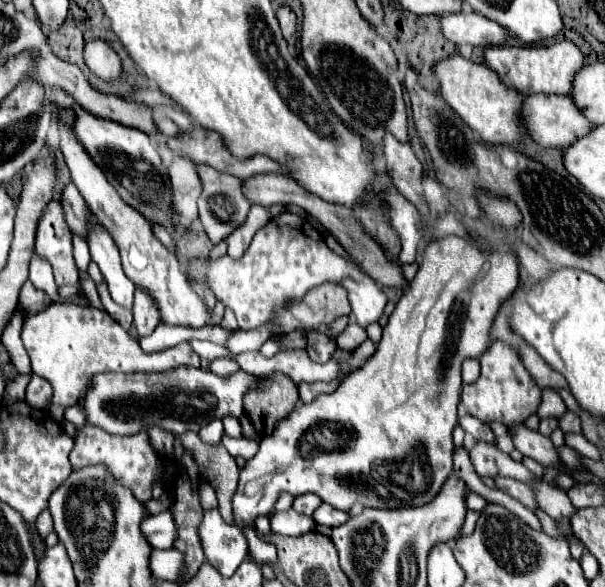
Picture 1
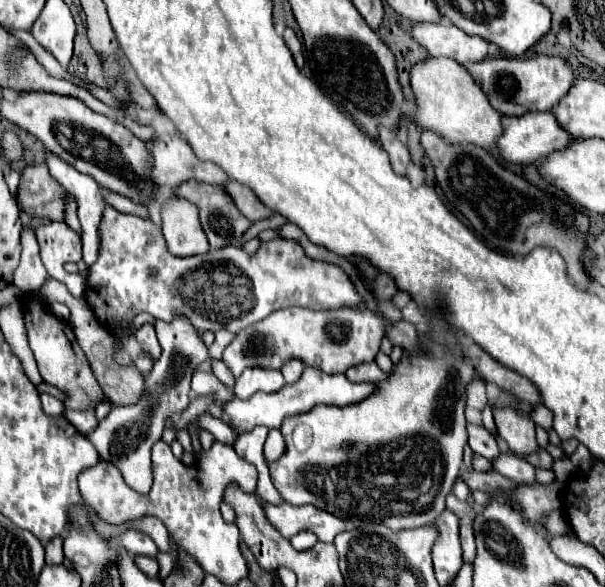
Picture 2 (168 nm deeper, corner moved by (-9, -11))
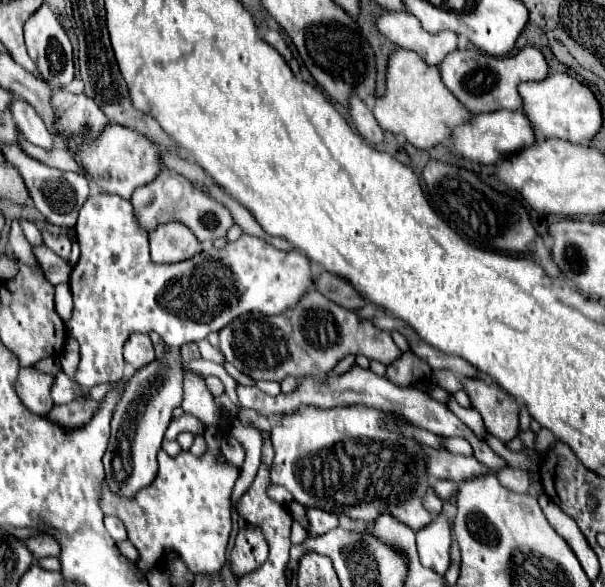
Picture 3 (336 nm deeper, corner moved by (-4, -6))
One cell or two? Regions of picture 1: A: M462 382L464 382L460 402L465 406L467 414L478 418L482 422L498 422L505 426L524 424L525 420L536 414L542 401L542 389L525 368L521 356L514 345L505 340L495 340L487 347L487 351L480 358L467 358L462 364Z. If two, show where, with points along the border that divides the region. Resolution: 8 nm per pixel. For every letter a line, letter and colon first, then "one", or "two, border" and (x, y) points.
A: two, border (478, 359), (478, 376), (472, 381), (464, 383)

